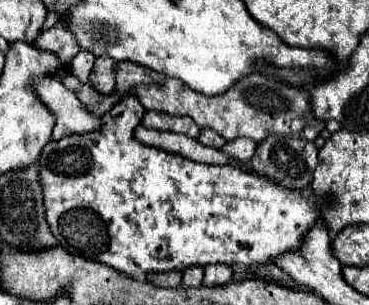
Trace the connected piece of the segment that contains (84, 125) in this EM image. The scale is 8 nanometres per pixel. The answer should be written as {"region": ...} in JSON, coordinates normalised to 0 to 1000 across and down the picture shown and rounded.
{"region":[[[117,246],[84,259],[95,305],[117,325],[117,344],[149,377],[144,462],[160,462],[176,443],[225,443],[274,416],[274,390],[247,377],[209,325],[209,311],[165,279],[165,266],[144,246]]]}

